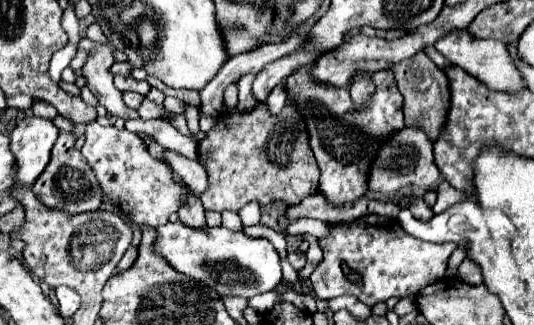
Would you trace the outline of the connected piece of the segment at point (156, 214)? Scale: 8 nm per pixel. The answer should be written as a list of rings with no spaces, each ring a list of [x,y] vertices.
[[[96,120],[86,126],[86,142],[82,146],[82,154],[88,164],[94,168],[100,188],[106,196],[114,200],[124,216],[128,216],[136,224],[162,226],[168,222],[172,214],[188,200],[192,190],[184,182],[176,182],[172,178],[172,170],[166,162],[152,158],[146,144],[126,128],[102,126]]]

